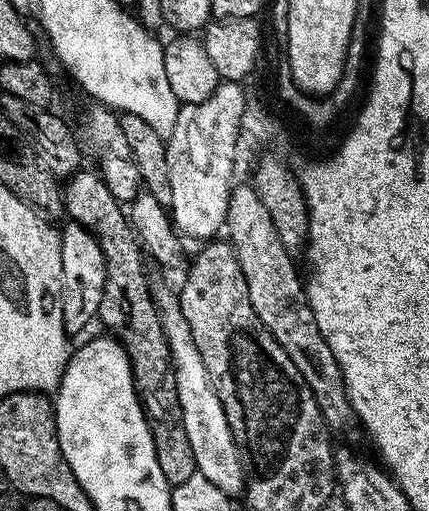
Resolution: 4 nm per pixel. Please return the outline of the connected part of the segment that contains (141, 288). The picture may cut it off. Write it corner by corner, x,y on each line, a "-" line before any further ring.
78,170
68,177
63,188
63,212
66,217
69,215
70,221
88,228
89,233
99,242
99,250
103,250
105,289
99,320
105,323
104,331
118,340
127,354
133,371
133,385
137,397
141,399
141,408
155,442
159,470
163,470
163,478
167,478
169,485
174,486
187,481
198,470
195,454
191,454
187,430
183,430
179,390
175,390
173,359
153,301
151,279
145,273
145,262
141,258
143,249
129,224
122,201
114,198
111,190
107,190
105,181
96,171
85,171

